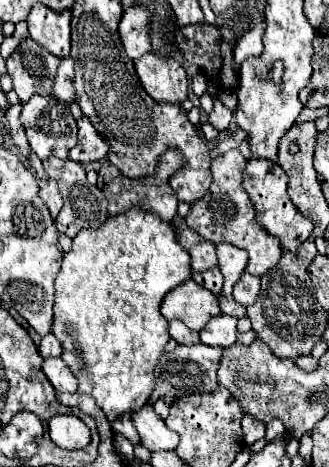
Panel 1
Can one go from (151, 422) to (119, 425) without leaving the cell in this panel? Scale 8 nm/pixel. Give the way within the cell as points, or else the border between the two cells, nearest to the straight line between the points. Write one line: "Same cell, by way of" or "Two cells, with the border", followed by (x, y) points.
Two cells, with the border (131, 415), (132, 422), (134, 423), (134, 426), (136, 427), (138, 434), (140, 435), (141, 443)

